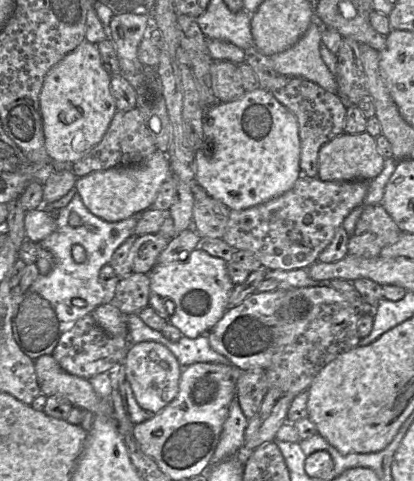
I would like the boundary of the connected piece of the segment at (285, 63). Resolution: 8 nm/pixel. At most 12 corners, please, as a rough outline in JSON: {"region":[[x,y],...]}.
{"region":[[314,19],[289,49],[269,57],[278,75],[330,93],[338,84],[320,55]]}

